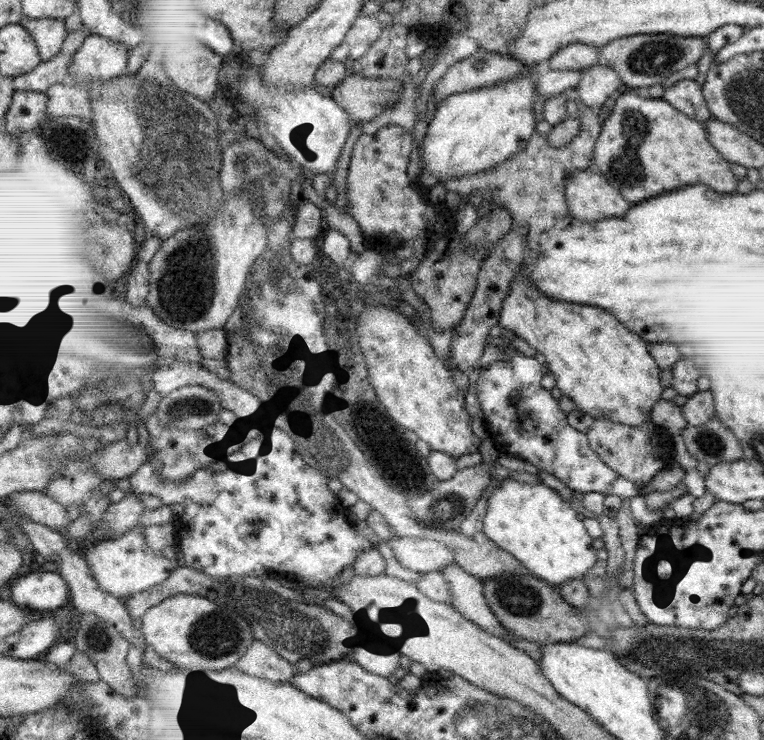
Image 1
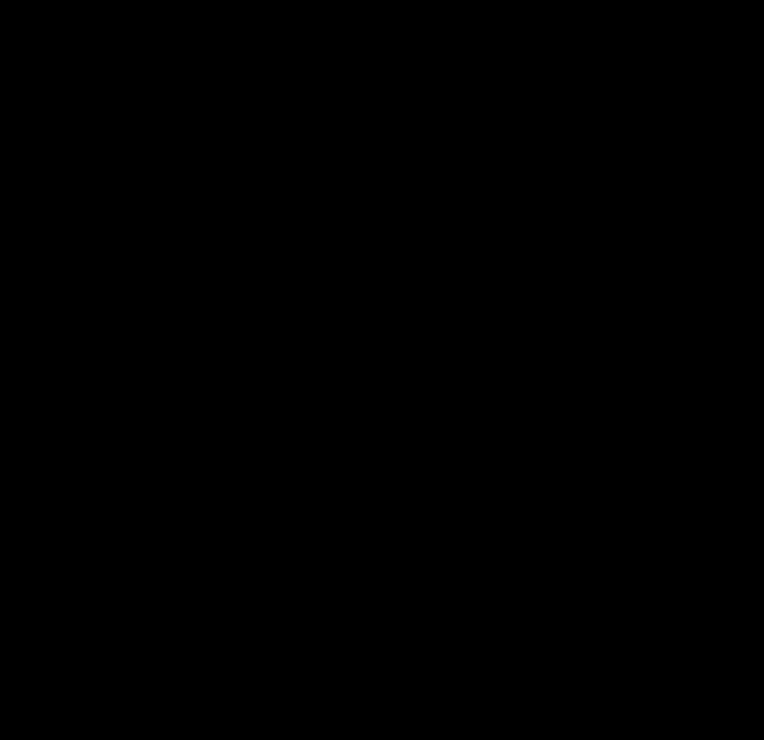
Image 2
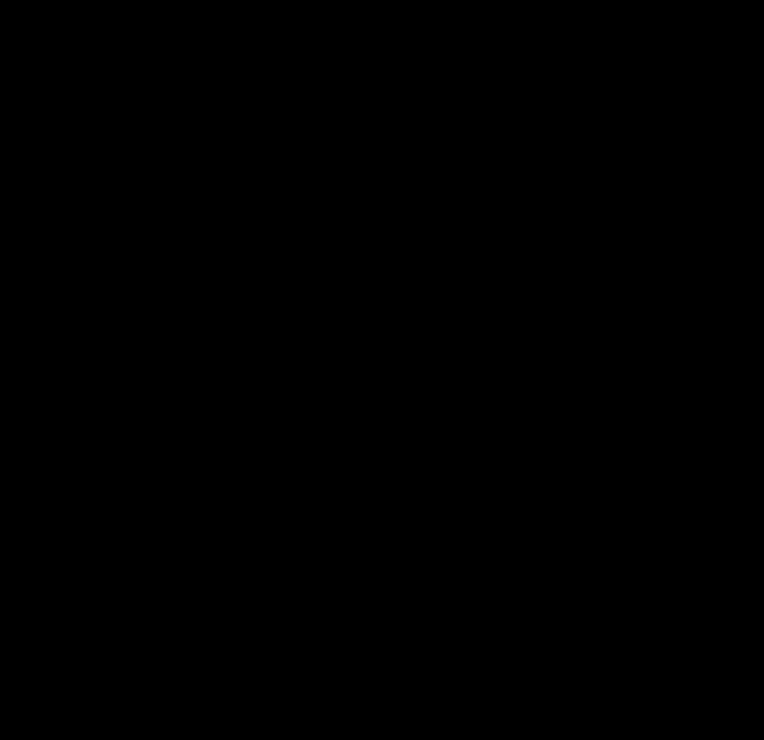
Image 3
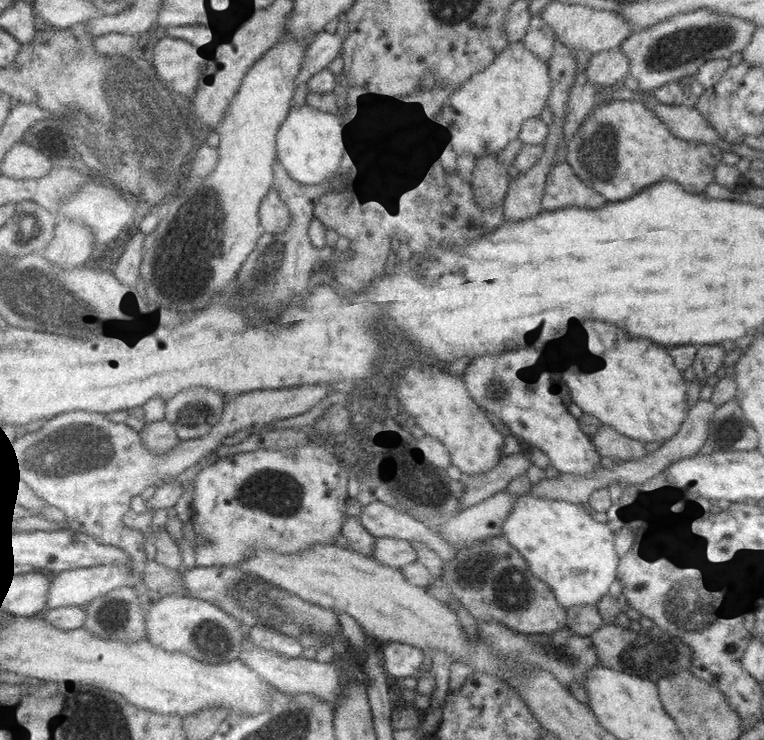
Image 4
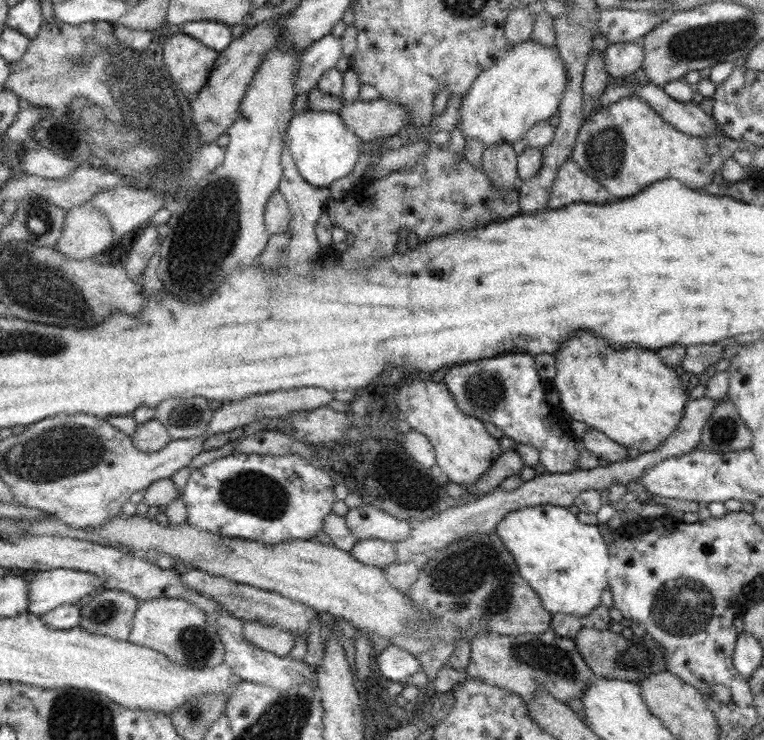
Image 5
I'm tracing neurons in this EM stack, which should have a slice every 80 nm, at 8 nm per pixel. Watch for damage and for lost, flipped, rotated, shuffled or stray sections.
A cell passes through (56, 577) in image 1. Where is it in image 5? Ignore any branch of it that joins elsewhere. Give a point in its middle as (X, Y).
(8, 597)

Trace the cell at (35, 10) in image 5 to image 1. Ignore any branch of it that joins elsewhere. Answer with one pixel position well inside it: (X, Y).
(51, 35)

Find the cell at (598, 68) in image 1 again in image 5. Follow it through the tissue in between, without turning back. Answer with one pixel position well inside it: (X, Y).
(620, 60)

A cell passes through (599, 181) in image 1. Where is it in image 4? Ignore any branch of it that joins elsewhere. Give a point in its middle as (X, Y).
(562, 190)

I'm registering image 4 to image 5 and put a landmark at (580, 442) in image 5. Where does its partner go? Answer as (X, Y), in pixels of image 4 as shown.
(591, 440)

